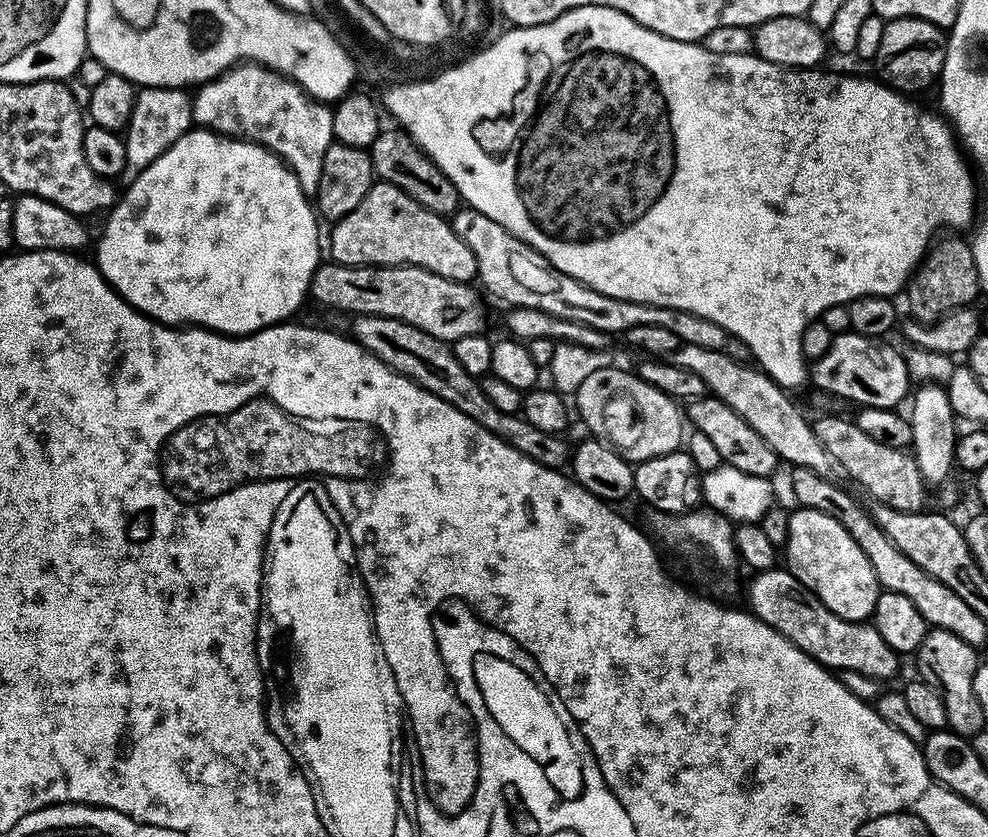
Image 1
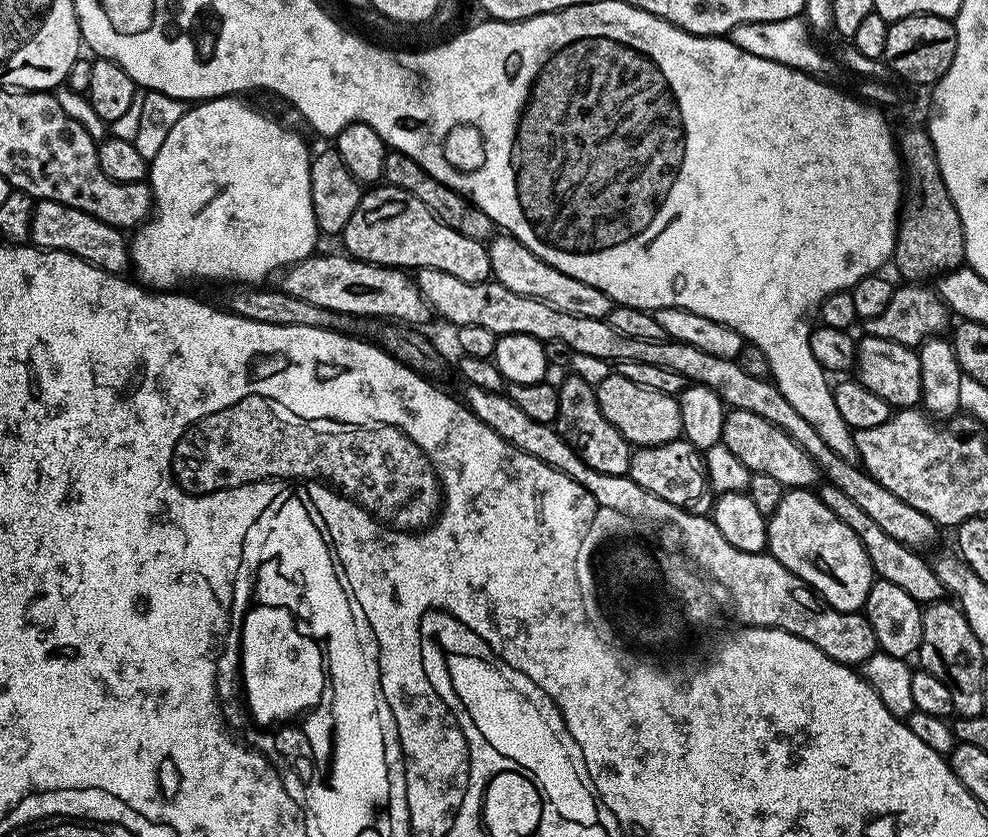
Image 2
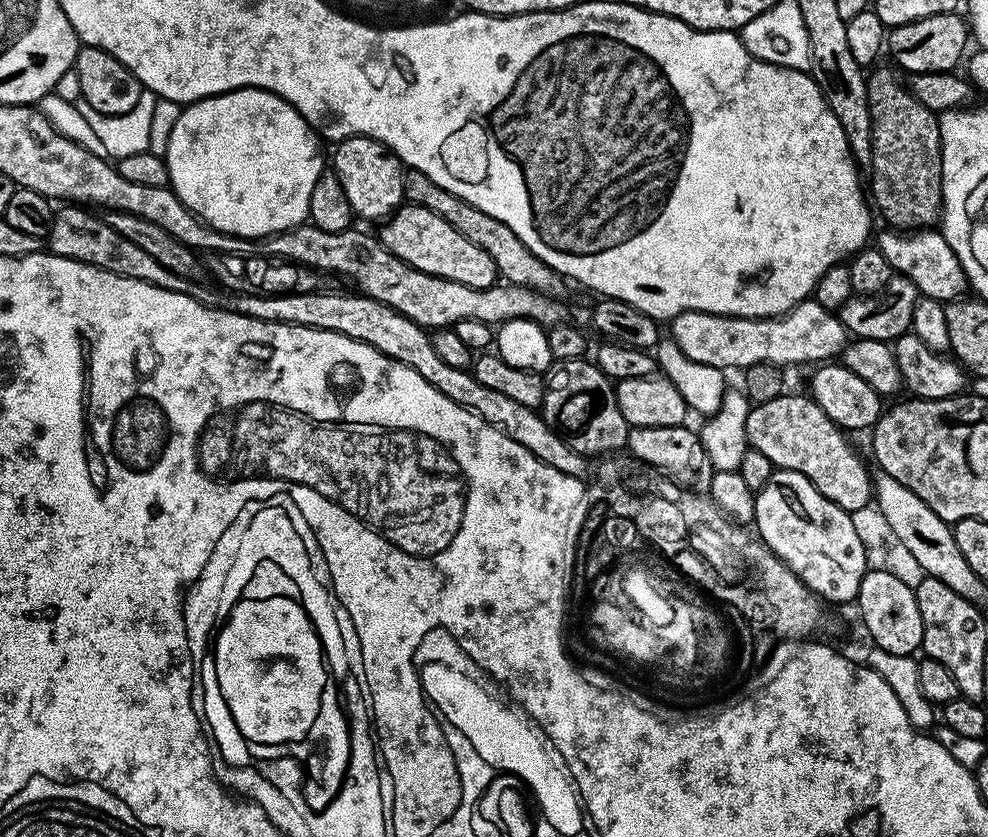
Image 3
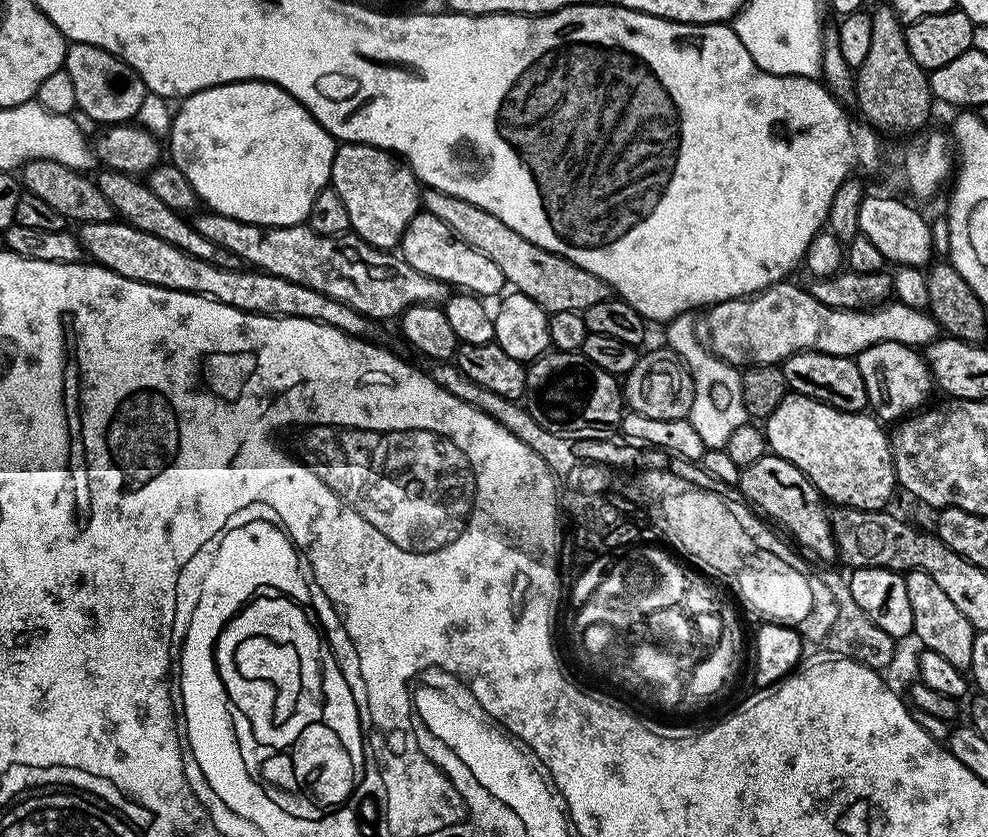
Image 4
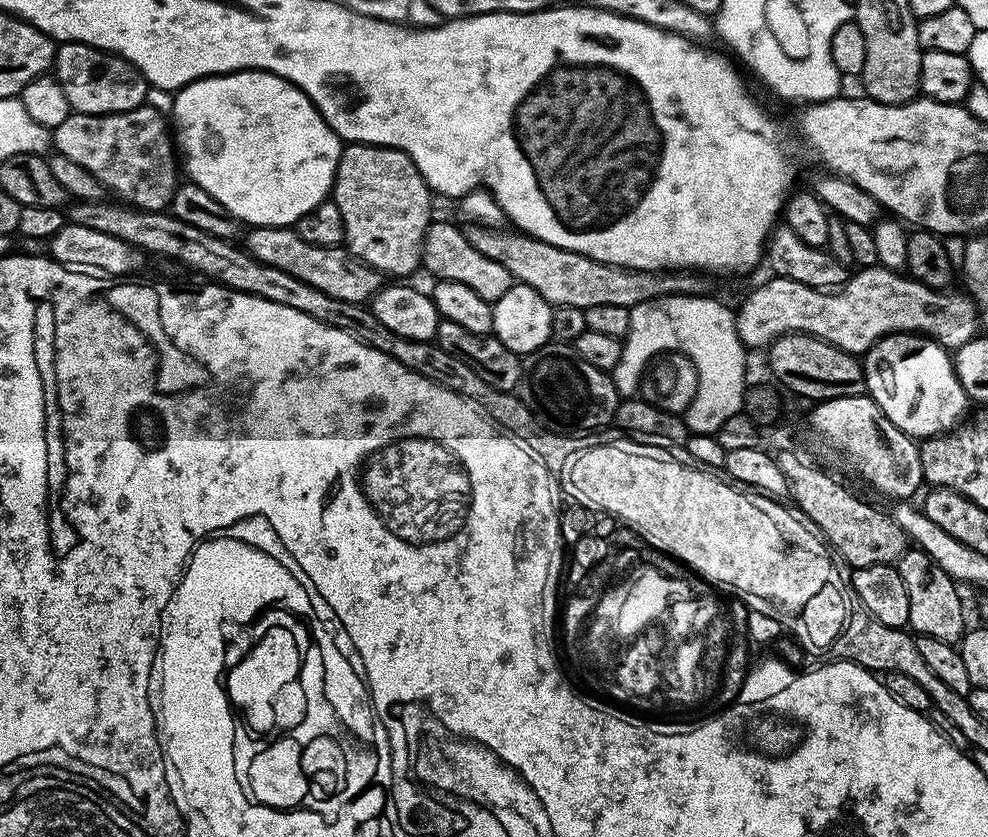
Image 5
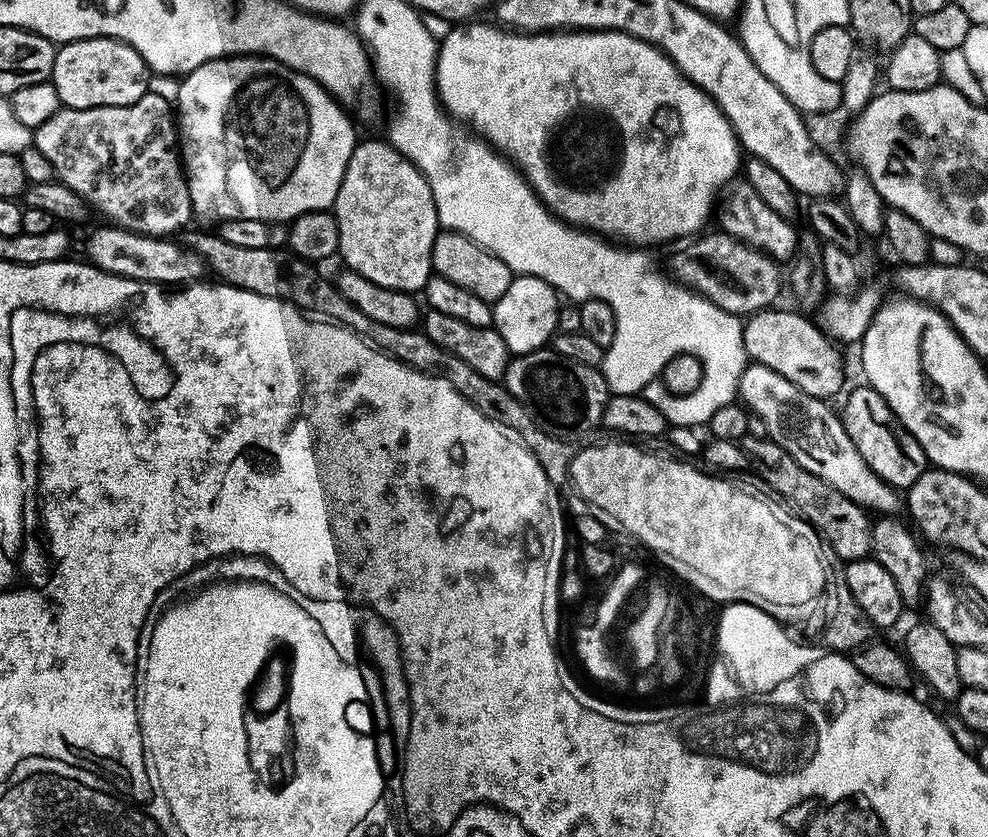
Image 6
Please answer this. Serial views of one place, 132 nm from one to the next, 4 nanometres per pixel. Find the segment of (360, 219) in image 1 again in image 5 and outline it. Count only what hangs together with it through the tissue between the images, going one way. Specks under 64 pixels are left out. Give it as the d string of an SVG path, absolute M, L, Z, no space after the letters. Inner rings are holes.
M440 218L433 219L428 225L424 235L424 254L422 257L423 271L433 272L436 280L449 280L450 282L462 282L478 294L478 298L486 298L490 302L495 302L510 290L514 283L510 270L502 266L502 262L494 262L494 258L486 258L470 246L464 237L464 228L455 228L452 224Z

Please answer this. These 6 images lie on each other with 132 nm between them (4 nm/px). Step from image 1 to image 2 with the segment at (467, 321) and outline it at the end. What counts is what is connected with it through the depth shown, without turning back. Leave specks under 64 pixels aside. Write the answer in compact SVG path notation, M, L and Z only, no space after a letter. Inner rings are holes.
M313 254L279 273L279 291L294 294L302 302L314 302L322 310L338 312L343 316L381 316L384 322L399 322L404 326L424 326L434 313L428 300L421 294L415 279L407 271L386 268L383 264L371 264L356 260L353 256L320 256Z

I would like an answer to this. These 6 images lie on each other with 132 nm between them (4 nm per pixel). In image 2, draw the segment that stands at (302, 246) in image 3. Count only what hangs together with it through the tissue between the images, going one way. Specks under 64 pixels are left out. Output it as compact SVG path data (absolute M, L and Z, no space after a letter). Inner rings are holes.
M421 268L415 273L414 279L433 313L449 320L456 328L486 326L486 330L490 330L498 338L506 334L530 334L530 338L543 341L566 342L573 354L590 355L592 358L609 362L646 362L650 366L674 370L674 374L682 374L685 381L714 390L714 394L718 394L718 398L729 409L750 410L750 414L758 414L758 418L766 418L766 422L774 422L774 426L790 434L790 438L794 438L794 442L798 442L798 446L802 446L802 450L810 454L823 479L838 486L838 490L848 495L867 516L874 518L874 522L878 522L878 526L882 526L882 530L886 530L890 538L902 542L907 548L920 550L923 549L923 544L930 543L938 532L938 526L930 518L926 518L922 510L906 506L902 498L890 494L886 486L879 484L857 463L838 458L838 454L834 454L834 450L830 450L830 446L822 442L818 430L814 430L814 426L810 426L810 422L806 422L806 418L802 418L802 414L798 414L798 410L794 410L794 406L786 402L786 398L776 389L771 379L746 374L746 370L736 360L714 358L714 354L706 354L706 350L698 350L698 346L686 346L686 342L677 340L626 338L618 334L618 330L614 330L614 326L610 326L607 319L566 314L544 300L514 294L514 290L506 290L506 286L491 278L483 282L462 282L462 278L446 274L446 270Z

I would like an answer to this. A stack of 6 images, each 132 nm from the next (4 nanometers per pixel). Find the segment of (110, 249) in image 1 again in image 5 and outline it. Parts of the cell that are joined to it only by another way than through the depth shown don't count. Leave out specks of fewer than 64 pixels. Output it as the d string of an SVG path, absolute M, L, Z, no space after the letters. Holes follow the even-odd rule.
M245 70L226 72L222 76L203 76L200 80L195 80L185 88L179 89L174 97L170 120L174 125L174 144L182 157L183 171L184 168L188 171L187 179L193 184L202 186L206 194L218 198L218 202L222 202L222 206L226 206L226 210L230 210L230 214L234 214L237 220L248 226L286 228L295 225L296 220L302 218L302 214L314 210L314 206L329 199L332 183L336 180L336 167L340 161L342 141L336 135L336 131L324 121L322 114L312 105L312 99L301 88L297 88L296 85L283 80L280 76L275 76L272 72Z

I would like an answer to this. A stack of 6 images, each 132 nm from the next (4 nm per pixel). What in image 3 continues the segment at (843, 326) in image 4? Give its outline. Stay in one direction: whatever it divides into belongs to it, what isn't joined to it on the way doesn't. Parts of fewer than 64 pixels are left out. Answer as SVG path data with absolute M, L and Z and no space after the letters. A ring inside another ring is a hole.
M809 298L783 316L770 318L742 318L719 316L709 312L683 312L671 317L670 339L676 348L702 366L729 370L745 370L755 363L819 365L828 362L848 343L850 334L842 326L836 312L826 310L814 298Z

